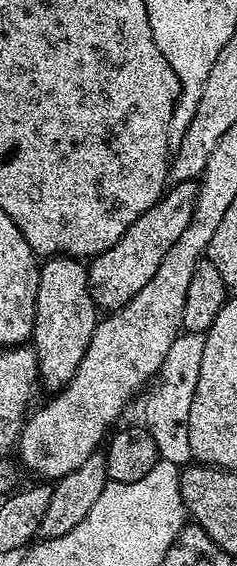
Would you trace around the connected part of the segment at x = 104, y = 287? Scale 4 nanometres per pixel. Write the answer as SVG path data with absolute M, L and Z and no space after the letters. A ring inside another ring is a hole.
M198 181L174 183L159 202L149 208L149 212L137 216L137 220L129 224L125 236L121 236L121 240L117 240L113 248L90 259L87 285L91 287L91 298L100 311L119 310L129 304L129 300L133 300L133 296L137 296L137 292L141 292L141 288L149 284L149 280L153 280L157 268L161 268L161 260L165 260L165 252L169 252L169 248L177 244L181 232L189 228L198 195Z

